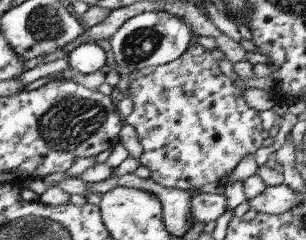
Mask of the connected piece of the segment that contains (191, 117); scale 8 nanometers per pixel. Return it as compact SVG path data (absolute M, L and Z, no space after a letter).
M195 44L180 57L167 64L138 69L135 78L127 77L129 98L133 102L133 112L123 124L131 125L142 146L138 158L141 166L149 169L153 182L165 188L189 190L190 196L199 193L196 188L207 182L218 182L229 174L235 165L247 155L253 155L261 147L263 130L258 113L247 107L242 92L225 77L209 50Z

